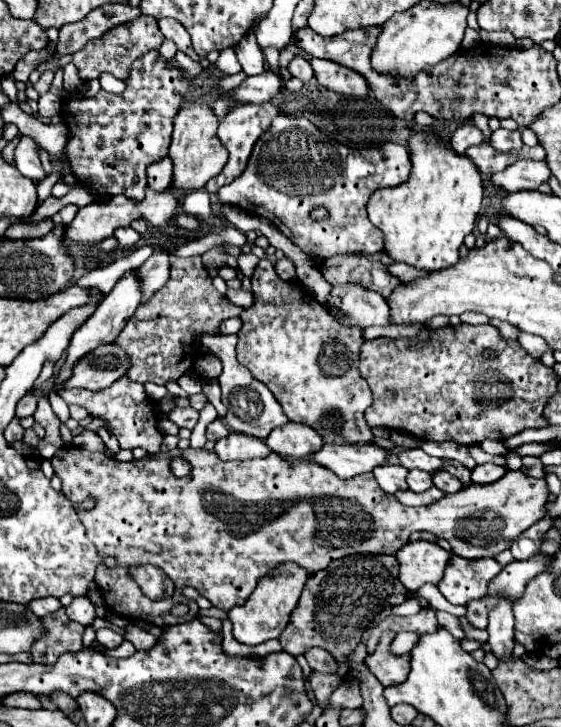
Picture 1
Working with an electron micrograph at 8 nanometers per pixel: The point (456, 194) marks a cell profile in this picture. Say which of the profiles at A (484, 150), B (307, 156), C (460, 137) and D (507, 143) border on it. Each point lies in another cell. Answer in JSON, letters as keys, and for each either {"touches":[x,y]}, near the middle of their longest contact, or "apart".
{"A":{"touches":[473,163]},"B":{"touches":[383,188]},"C":{"touches":[454,150]},"D":"apart"}

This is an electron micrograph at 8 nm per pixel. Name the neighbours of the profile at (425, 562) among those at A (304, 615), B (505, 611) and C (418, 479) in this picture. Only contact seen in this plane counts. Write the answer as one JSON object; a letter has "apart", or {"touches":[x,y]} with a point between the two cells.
{"A":{"touches":[398,575]},"B":"apart","C":"apart"}

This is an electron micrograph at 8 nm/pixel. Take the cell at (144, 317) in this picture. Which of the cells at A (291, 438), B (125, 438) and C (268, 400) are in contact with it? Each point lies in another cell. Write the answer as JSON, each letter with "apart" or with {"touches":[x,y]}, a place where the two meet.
{"A":"apart","B":{"touches":[135,381]},"C":{"touches":[203,334]}}

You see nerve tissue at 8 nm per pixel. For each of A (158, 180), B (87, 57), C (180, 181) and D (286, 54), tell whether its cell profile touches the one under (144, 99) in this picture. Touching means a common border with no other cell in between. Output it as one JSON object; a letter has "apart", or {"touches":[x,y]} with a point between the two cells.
{"A":{"touches":[150,165]},"B":{"touches":[137,58]},"C":{"touches":[172,128]},"D":"apart"}

